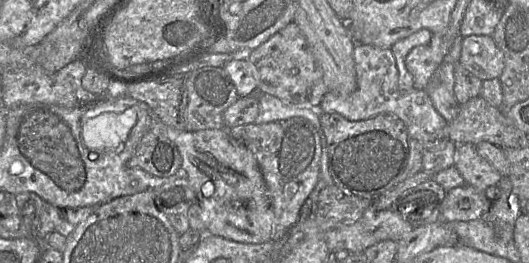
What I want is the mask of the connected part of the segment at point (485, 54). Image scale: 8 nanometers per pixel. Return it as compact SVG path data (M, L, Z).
M490 35L462 38L459 63L480 80L499 78L504 69L504 56Z

